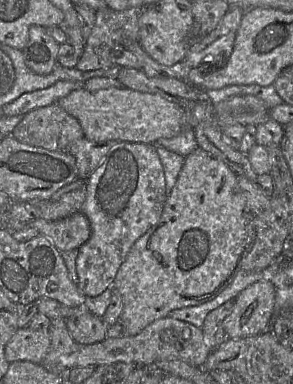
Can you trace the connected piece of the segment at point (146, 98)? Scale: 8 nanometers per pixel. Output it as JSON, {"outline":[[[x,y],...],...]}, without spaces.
{"outline":[[[124,86],[95,92],[80,87],[59,99],[57,103],[79,121],[84,138],[94,142],[157,144],[157,140],[173,138],[185,128],[191,127],[188,112],[180,105],[159,94],[139,92]]]}

